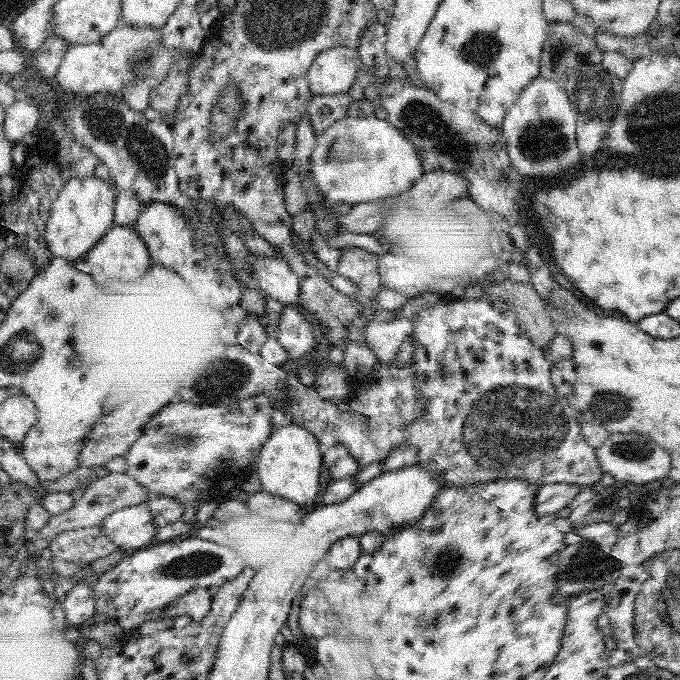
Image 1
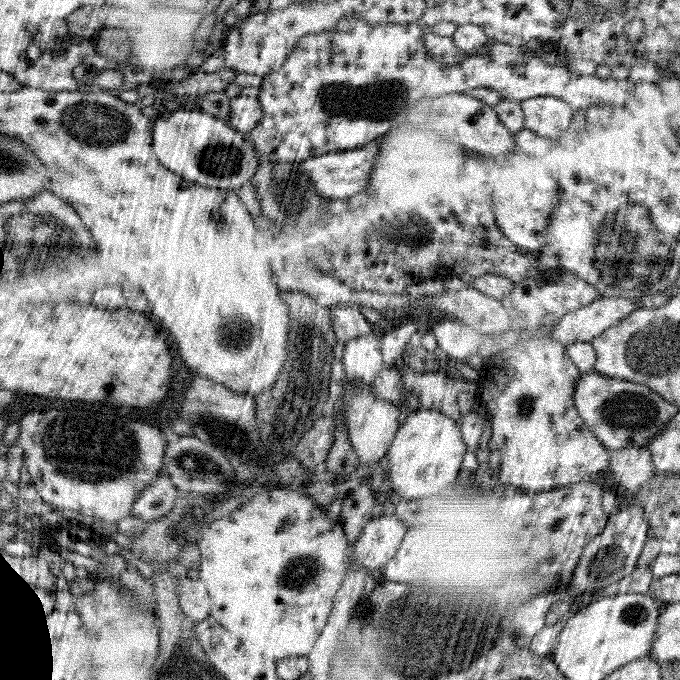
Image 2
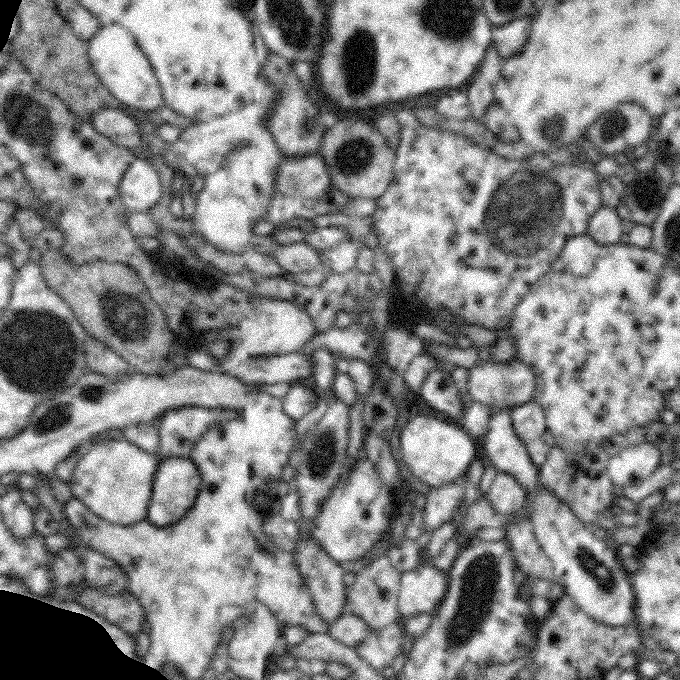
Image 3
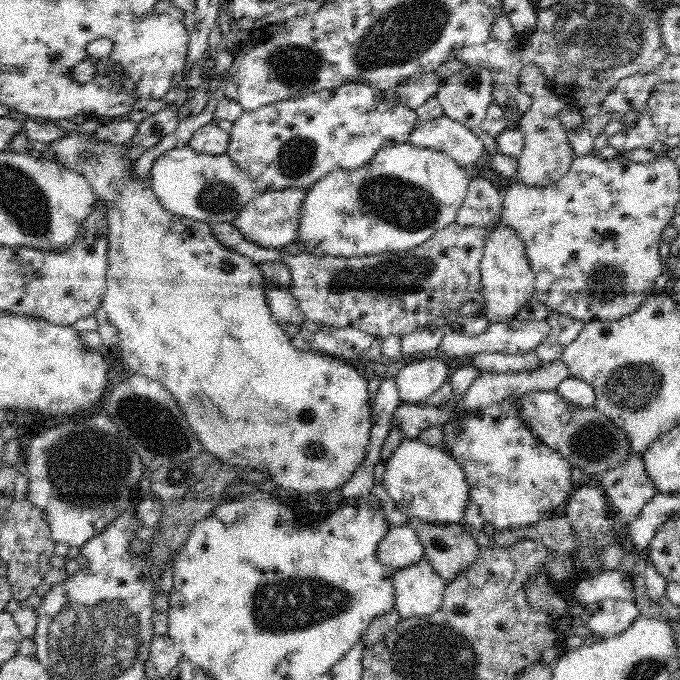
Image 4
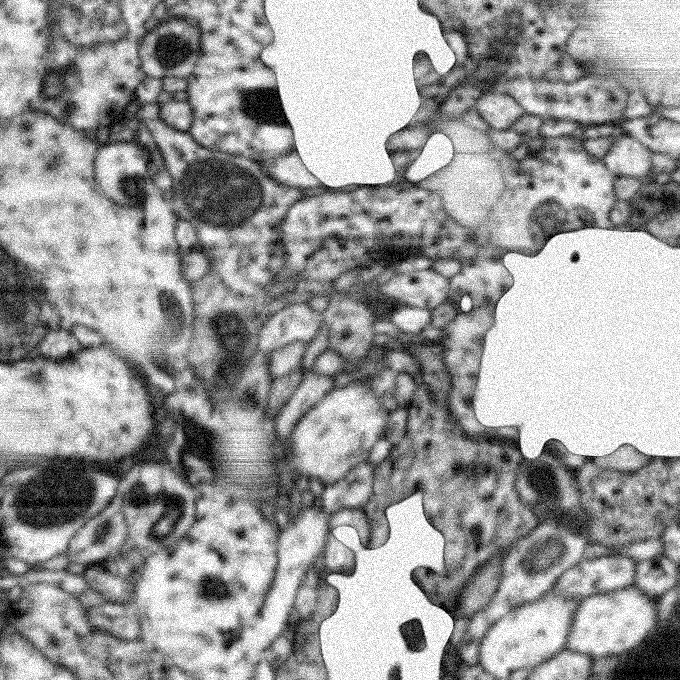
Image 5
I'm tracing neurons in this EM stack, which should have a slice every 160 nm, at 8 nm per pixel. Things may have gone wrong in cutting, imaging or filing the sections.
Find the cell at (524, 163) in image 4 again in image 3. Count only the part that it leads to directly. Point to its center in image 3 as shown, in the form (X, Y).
(506, 497)

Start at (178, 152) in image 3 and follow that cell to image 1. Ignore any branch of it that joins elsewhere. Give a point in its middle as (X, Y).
(452, 137)

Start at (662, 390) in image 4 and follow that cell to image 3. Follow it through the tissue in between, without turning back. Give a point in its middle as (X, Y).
(193, 579)

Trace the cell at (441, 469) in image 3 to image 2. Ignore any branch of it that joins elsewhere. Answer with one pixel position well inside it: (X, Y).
(526, 190)

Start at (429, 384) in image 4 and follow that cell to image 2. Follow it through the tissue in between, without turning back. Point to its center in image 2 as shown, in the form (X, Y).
(455, 339)

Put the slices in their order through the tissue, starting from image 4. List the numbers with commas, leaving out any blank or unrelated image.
4, 2, 5, 1, 3

